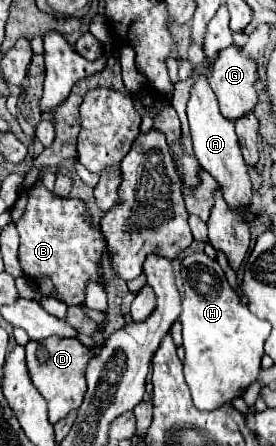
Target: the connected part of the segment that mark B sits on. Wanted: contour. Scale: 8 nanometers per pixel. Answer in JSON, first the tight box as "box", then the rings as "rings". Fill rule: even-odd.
{"box":[16,183,106,305],"rings":[[[42,183],[30,191],[30,199],[24,215],[16,221],[20,235],[20,265],[28,281],[38,283],[42,275],[48,275],[56,287],[58,299],[66,305],[84,303],[84,285],[94,279],[104,283],[96,265],[106,251],[104,235],[86,219],[86,207],[80,199],[64,199],[50,193]]]}

